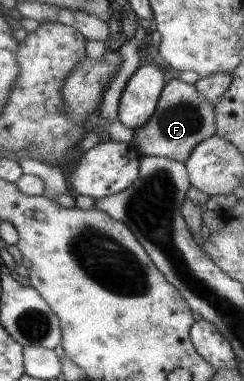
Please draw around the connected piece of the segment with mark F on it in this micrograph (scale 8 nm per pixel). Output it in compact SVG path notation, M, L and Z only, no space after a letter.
M171 79L162 87L154 112L133 132L131 144L141 156L170 158L183 163L196 144L216 134L213 106L196 91L193 84Z

